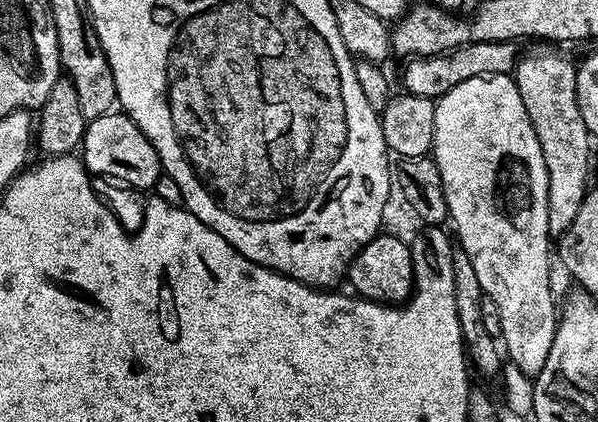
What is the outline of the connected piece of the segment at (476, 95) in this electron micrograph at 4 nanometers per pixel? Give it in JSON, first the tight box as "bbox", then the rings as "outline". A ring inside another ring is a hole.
{"bbox":[433,73,557,379],"outline":[[[502,73],[465,79],[465,83],[457,83],[457,87],[438,98],[435,101],[433,156],[441,171],[447,216],[450,224],[455,224],[458,248],[469,255],[473,275],[477,275],[477,283],[481,283],[484,298],[497,303],[497,315],[501,315],[501,345],[506,360],[533,379],[541,367],[545,367],[549,347],[553,347],[557,301],[555,305],[555,297],[551,294],[553,245],[547,231],[549,175],[545,171],[541,143],[537,143],[529,115],[525,115],[525,103],[521,103],[521,91],[517,91],[514,76]]]}

